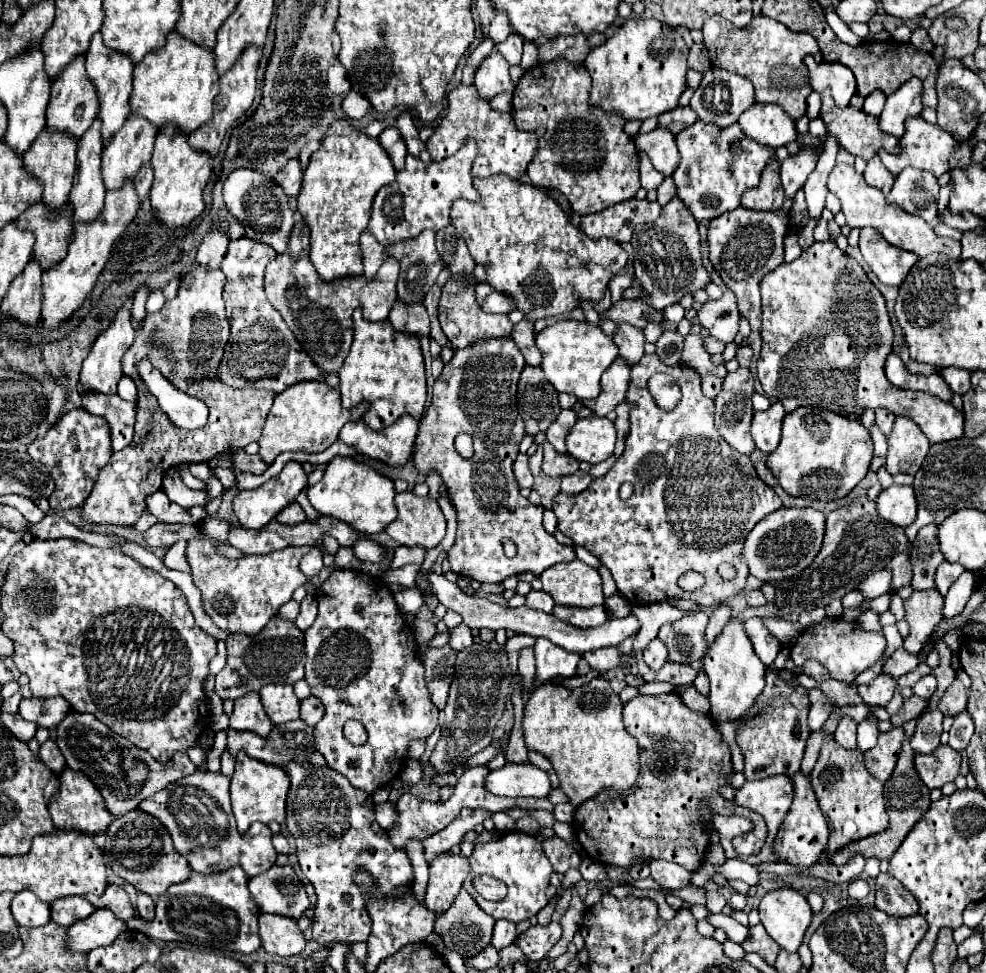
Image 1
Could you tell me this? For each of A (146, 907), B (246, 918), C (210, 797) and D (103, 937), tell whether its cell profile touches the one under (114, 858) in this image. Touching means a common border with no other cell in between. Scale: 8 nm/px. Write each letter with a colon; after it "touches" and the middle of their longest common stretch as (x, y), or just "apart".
A: touches (147, 894)
B: touches (175, 883)
C: touches (169, 834)
D: apart

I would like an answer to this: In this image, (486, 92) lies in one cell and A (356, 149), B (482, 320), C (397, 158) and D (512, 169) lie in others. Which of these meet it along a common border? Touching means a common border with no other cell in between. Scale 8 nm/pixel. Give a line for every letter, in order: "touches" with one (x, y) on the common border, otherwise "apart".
A: apart
B: apart
C: apart
D: touches (478, 93)

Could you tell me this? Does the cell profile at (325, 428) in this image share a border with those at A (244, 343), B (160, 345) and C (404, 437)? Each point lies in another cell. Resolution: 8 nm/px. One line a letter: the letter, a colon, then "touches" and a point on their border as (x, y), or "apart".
A: touches (297, 383)
B: touches (266, 417)
C: touches (347, 423)

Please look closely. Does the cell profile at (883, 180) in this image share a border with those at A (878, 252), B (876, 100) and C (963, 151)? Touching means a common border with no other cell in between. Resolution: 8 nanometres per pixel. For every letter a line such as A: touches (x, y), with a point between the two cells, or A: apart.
A: apart
B: apart
C: touches (885, 167)

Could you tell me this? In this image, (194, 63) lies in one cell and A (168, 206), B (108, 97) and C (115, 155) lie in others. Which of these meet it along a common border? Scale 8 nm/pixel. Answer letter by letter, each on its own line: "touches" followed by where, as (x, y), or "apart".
A: touches (175, 128)
B: touches (131, 90)
C: touches (145, 119)

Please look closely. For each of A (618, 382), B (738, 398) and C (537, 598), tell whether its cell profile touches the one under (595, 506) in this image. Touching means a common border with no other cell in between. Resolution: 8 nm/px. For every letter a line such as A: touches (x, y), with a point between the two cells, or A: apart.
A: touches (628, 384)
B: touches (720, 434)
C: apart

